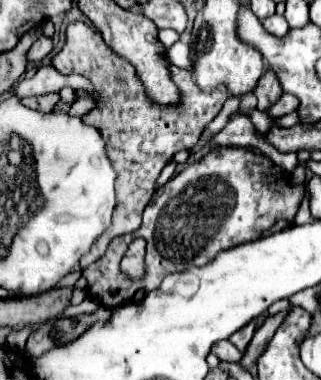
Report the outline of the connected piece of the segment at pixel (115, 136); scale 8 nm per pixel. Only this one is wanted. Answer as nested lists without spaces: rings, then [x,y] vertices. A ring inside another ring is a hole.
[[[82,21],[70,23],[66,29],[66,45],[54,55],[52,67],[64,75],[84,75],[94,85],[100,99],[94,109],[88,111],[82,121],[96,127],[106,141],[106,155],[116,171],[116,209],[110,227],[94,241],[88,255],[80,259],[80,267],[88,267],[104,255],[108,243],[124,233],[134,233],[142,223],[142,211],[156,191],[156,179],[172,155],[180,149],[190,149],[200,139],[204,127],[220,113],[228,93],[224,89],[202,91],[192,79],[188,69],[170,69],[174,83],[182,91],[180,105],[160,107],[146,97],[144,85],[136,77],[136,69],[122,57],[116,57],[112,49],[104,45],[104,39],[96,29]]]

